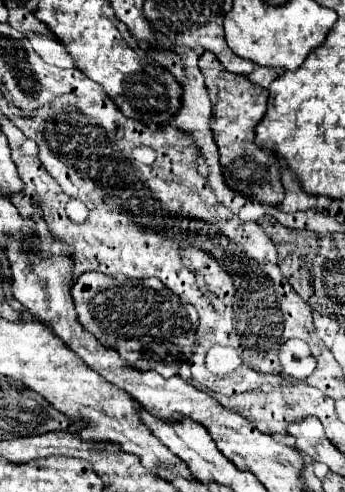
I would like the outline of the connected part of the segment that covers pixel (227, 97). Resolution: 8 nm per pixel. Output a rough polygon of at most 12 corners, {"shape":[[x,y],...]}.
{"shape":[[214,53],[198,65],[226,185],[280,205],[272,151],[254,145],[268,91],[226,73]]}

